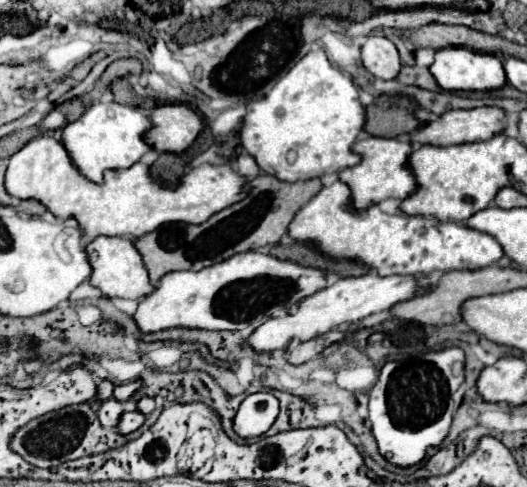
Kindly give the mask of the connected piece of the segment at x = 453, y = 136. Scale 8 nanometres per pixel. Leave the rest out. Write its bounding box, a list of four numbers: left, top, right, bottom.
[412,107,506,145]

